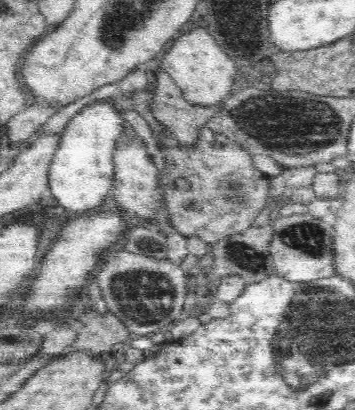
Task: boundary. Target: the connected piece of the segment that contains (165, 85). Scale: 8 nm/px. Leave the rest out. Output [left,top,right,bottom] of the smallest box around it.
[151,66,223,149]

